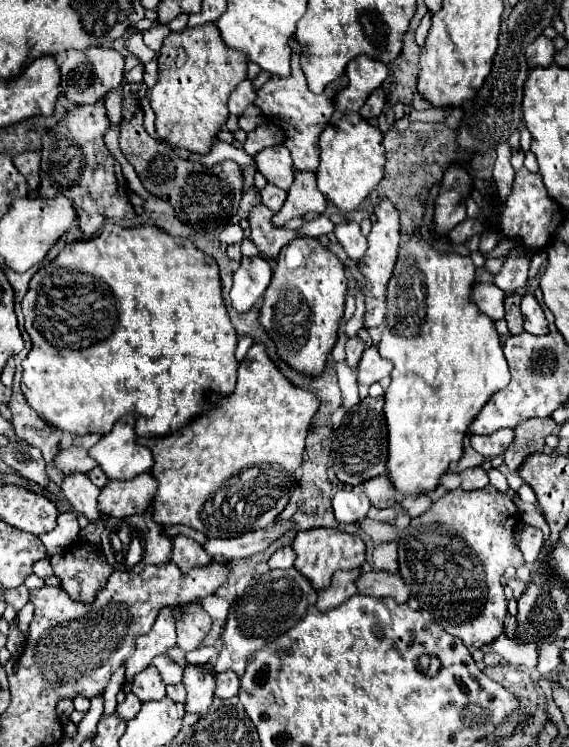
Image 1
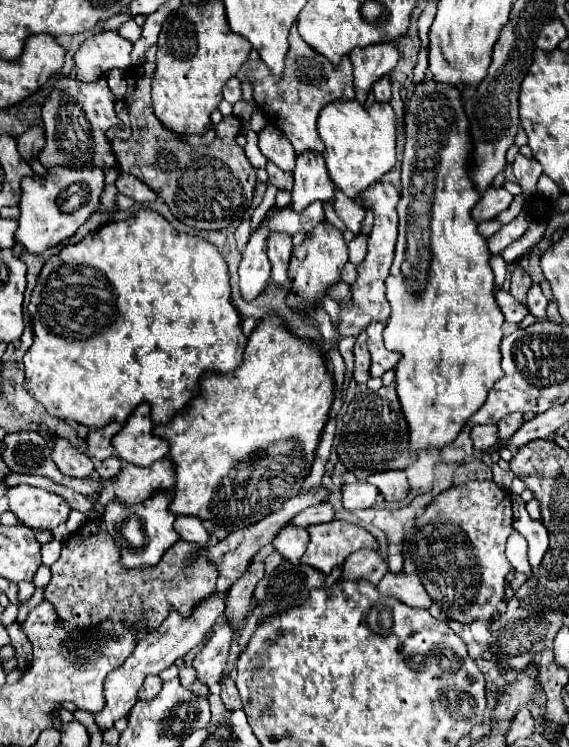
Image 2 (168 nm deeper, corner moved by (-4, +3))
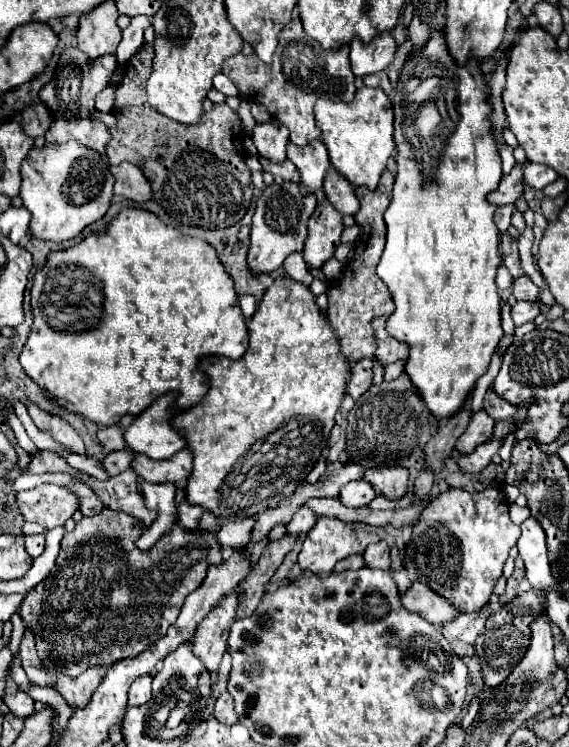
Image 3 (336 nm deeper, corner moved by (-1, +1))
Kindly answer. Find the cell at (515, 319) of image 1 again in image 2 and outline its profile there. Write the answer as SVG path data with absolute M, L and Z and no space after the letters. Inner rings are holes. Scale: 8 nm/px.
M517 260L517 266L515 266L513 272L511 272L511 290L509 290L509 292L511 292L519 302L525 302L525 296L527 296L529 286L531 286L531 276L529 276L523 268L519 268L519 260Z

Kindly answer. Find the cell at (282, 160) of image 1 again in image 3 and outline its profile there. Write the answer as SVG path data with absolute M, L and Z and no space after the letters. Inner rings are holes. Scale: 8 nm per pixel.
M268 120L264 124L256 124L252 132L252 142L258 148L262 158L268 158L276 164L286 160L286 146L288 146L288 130L276 120Z

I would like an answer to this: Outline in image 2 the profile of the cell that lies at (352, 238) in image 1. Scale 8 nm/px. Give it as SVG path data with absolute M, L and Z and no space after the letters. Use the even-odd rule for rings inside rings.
M335 190L335 210L339 218L345 222L345 226L351 228L355 234L359 234L361 220L365 218L365 208L355 200L349 200L349 196L345 196L343 192Z

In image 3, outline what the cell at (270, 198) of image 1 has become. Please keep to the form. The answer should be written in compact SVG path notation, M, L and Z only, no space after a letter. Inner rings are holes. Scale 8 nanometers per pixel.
M260 158L262 166L264 166L264 172L276 176L276 178L282 178L282 180L292 180L292 174L294 174L294 164L290 160L282 162L282 164L274 164L266 158Z

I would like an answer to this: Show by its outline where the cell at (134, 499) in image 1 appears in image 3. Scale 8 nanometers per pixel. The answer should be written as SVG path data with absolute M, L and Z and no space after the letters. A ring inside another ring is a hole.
M182 448L172 458L162 462L154 462L136 454L132 460L132 470L146 482L174 482L176 486L184 486L186 474L190 474L190 454L186 454L186 448Z

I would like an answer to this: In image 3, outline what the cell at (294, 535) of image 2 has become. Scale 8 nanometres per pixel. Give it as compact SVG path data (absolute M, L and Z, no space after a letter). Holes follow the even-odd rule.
M306 506L302 510L298 510L298 514L292 518L290 526L288 526L288 534L292 536L304 536L314 528L314 514L310 514L310 510L306 510Z

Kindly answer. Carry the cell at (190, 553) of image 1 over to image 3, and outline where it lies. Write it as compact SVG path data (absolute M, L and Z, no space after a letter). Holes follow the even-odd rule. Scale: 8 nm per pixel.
M182 490L176 492L176 514L178 524L186 530L198 530L200 528L200 516L204 510L198 510L198 506L186 506L186 498L182 498Z

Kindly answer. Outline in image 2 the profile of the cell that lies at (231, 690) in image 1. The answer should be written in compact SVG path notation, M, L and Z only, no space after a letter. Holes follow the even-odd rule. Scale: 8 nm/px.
M223 678L221 680L221 700L225 704L225 708L229 712L241 708L241 700L239 700L239 692L237 692L237 686L231 678Z

